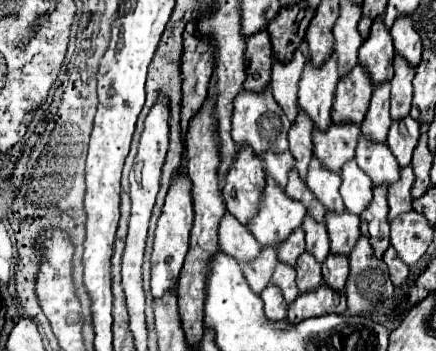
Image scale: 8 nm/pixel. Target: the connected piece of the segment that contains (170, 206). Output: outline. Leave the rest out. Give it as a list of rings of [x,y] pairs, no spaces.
[[[187,175],[183,179],[175,179],[169,187],[161,217],[157,221],[153,253],[151,253],[151,295],[153,299],[163,297],[165,293],[175,291],[179,281],[179,273],[183,267],[183,259],[189,251],[189,231],[193,227],[193,203],[191,203],[191,183],[187,183]]]

